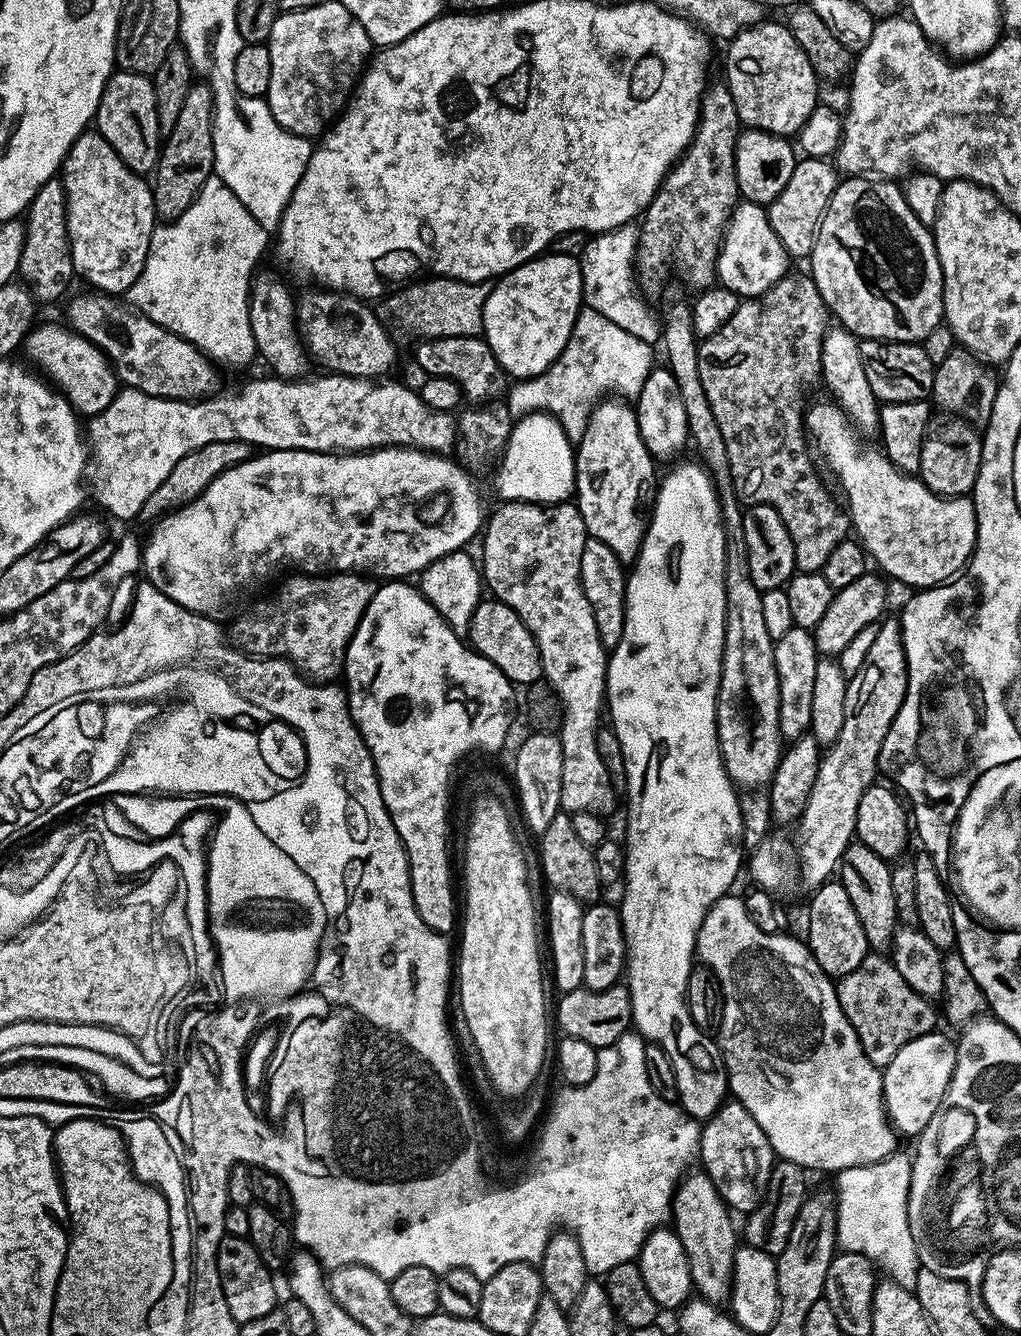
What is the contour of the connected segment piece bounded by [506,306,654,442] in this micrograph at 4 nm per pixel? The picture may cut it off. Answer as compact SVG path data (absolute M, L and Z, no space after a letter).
M581 307L576 315L574 330L570 330L570 338L562 354L558 354L558 358L545 372L531 376L529 380L519 381L515 385L516 389L513 387L507 393L508 412L513 418L529 416L532 412L546 412L562 425L569 440L579 442L586 434L588 419L592 417L592 411L601 400L612 397L635 398L640 395L642 386L654 367L652 351L654 351L653 345L636 338L629 331L622 330L617 323L610 322L605 315L598 314L597 310Z

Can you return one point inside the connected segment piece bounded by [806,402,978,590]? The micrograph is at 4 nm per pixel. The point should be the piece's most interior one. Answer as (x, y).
(924, 540)

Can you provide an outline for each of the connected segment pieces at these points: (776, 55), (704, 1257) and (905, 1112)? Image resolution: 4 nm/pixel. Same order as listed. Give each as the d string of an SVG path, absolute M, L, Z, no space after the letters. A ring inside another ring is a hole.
M761 22L737 32L732 37L728 48L728 77L726 83L736 103L741 125L759 128L762 132L772 132L776 136L792 138L810 118L818 103L818 77L810 66L810 58L802 46L792 36L792 32L783 23L768 24Z
M689 1171L677 1184L670 1224L682 1242L682 1250L686 1250L693 1289L717 1306L723 1305L732 1291L734 1254L738 1247L738 1228L732 1225L732 1219L733 1213L704 1171Z
M933 1030L906 1042L888 1064L883 1065L884 1109L892 1127L901 1137L919 1137L922 1130L934 1118L942 1098L952 1081L956 1065L956 1046L953 1037L943 1036L940 1030Z

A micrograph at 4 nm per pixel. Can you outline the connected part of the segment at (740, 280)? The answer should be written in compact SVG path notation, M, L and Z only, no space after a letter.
M741 199L732 209L732 218L728 221L728 229L724 231L724 243L720 245L716 259L719 283L736 292L740 298L761 296L763 292L770 291L783 276L789 275L788 263L789 254L778 240L778 234L774 234L774 226L770 226L767 207Z

